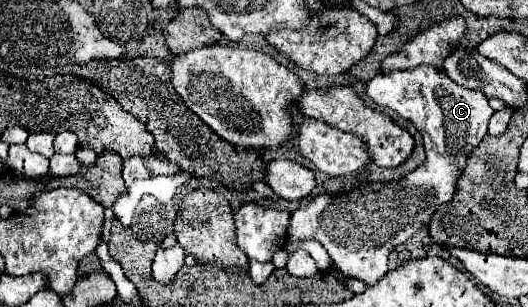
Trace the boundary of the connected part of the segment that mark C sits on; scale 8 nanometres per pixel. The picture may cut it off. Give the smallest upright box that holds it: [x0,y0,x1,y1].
[288,66,494,286]

